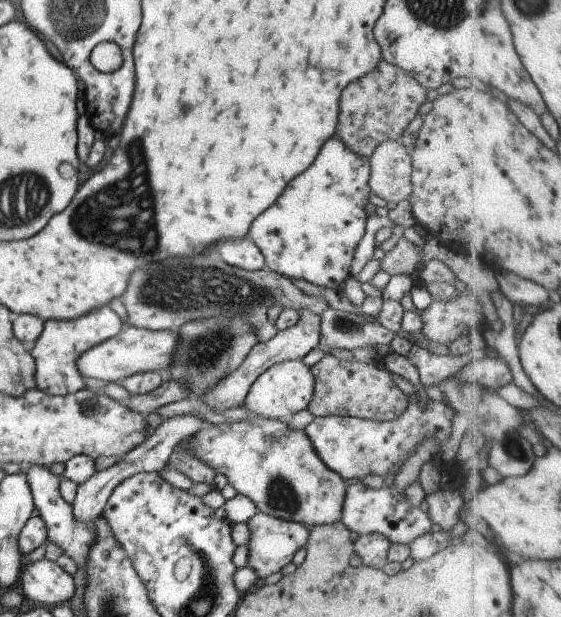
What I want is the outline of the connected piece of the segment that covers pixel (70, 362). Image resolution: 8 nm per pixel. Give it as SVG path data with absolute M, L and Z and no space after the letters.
M107 304L72 320L47 320L43 331L30 353L35 360L35 383L45 393L64 396L77 393L85 388L84 377L77 371L77 358L88 349L115 337L124 325L116 311Z

